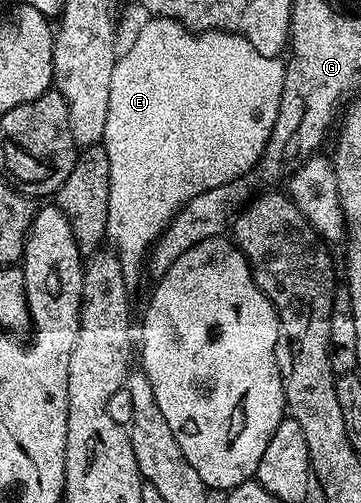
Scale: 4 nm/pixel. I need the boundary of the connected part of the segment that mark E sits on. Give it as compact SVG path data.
M148 18L140 28L140 33L132 40L128 53L121 55L114 66L114 78L110 78L110 111L106 113L106 130L102 141L106 150L106 158L110 158L110 206L108 207L108 234L112 240L111 247L118 253L124 271L124 281L136 286L142 276L142 265L153 244L164 233L164 227L172 220L175 212L190 198L202 194L206 190L214 190L218 186L228 184L240 176L248 176L255 169L268 145L276 119L278 106L284 89L284 64L277 57L258 54L254 46L239 32L213 30L199 34L187 29L178 20Z

